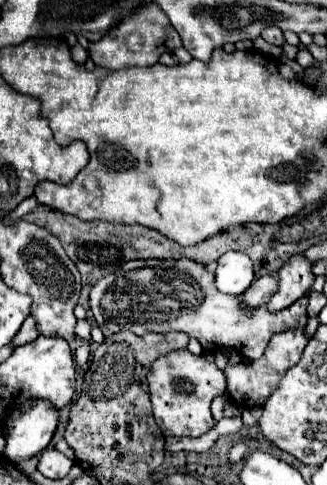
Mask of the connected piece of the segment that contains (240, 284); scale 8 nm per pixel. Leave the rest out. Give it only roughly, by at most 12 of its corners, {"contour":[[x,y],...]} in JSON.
{"contour":[[243,252],[219,258],[215,286],[239,296],[253,282],[253,264]]}

